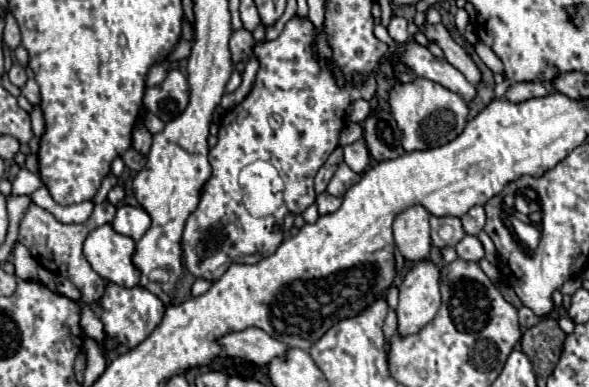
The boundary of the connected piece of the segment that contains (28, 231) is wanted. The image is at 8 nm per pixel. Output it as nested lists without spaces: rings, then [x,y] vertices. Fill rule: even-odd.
[[[105,200],[103,204],[95,204],[95,210],[93,210],[93,214],[89,216],[87,222],[83,222],[83,224],[63,224],[51,212],[47,212],[45,208],[37,206],[35,202],[31,202],[27,212],[21,218],[17,242],[27,246],[31,256],[35,256],[35,260],[39,264],[43,264],[47,270],[51,270],[53,274],[61,274],[61,276],[69,278],[69,282],[73,282],[81,290],[81,294],[83,294],[81,302],[95,304],[101,298],[103,290],[105,290],[105,282],[103,282],[103,278],[97,272],[91,270],[89,262],[85,260],[83,242],[85,242],[85,236],[91,230],[95,230],[97,226],[103,226],[107,222],[113,222],[115,212],[117,212],[115,206]]]

